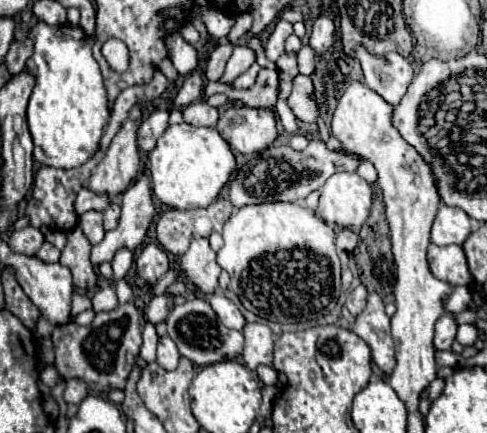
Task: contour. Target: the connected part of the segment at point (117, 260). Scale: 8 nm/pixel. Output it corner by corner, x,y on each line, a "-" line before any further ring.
127,248
117,250
117,254
115,254
113,262
111,262
111,266
113,266
113,278
121,280
129,272
131,264
133,264
133,252
127,250

